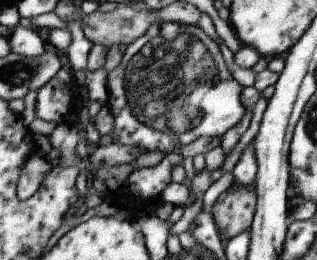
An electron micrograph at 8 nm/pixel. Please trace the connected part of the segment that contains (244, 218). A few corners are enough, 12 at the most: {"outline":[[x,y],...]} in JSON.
{"outline":[[231,185],[209,212],[220,239],[252,222],[256,191]]}

